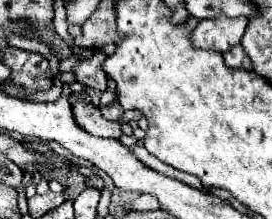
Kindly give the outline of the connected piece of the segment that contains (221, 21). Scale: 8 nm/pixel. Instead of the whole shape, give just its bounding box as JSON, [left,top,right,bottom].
[192,16,248,52]

